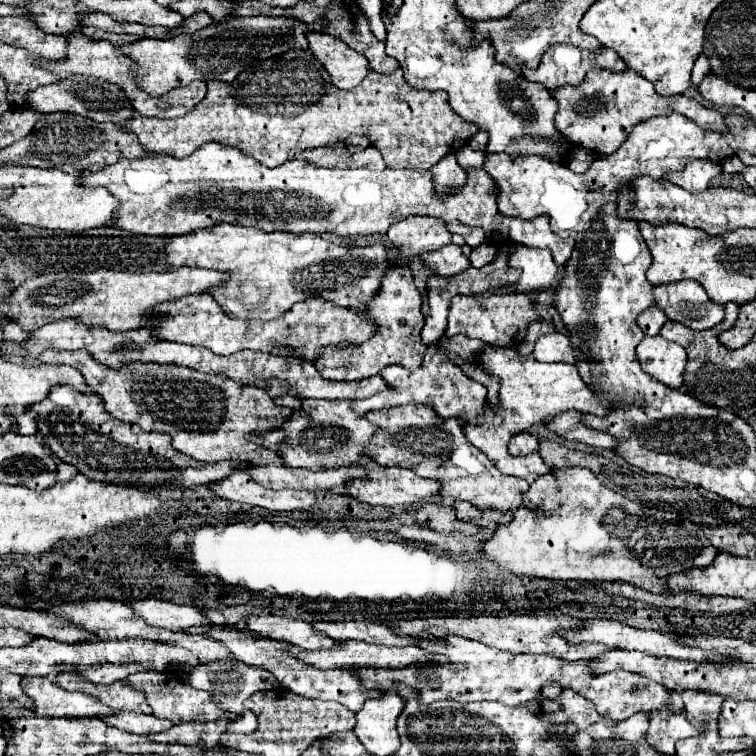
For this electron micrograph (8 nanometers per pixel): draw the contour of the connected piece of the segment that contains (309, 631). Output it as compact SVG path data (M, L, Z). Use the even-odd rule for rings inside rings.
M248 615L246 629L270 639L298 645L302 649L328 649L328 645L336 645L336 641L324 633L314 633L310 623L276 615Z

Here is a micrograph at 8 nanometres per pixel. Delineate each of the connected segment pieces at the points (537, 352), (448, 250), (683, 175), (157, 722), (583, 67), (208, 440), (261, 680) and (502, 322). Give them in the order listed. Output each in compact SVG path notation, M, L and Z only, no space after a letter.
M564 333L540 335L534 347L534 357L542 363L576 363L576 355Z
M452 243L438 249L438 251L422 253L420 257L426 263L430 263L432 271L438 275L456 275L456 273L470 267L470 261L462 255L462 249L458 245L452 245Z
M692 161L684 171L672 173L672 183L686 189L706 189L708 181L722 173L722 167L712 161Z
M112 711L112 717L104 717L104 723L116 729L124 729L128 733L138 733L138 735L160 733L170 729L172 725L168 719L158 719L154 715L144 715L136 711Z
M560 43L560 45L552 45L552 47L544 53L544 57L542 57L538 69L524 69L522 75L524 75L524 79L528 79L528 81L542 83L542 85L548 87L548 89L556 89L556 87L562 87L562 85L578 85L578 83L582 83L584 75L586 75L590 69L594 69L594 67L612 69L612 71L624 71L624 69L626 69L624 61L618 57L618 53L616 53L614 49L602 47L602 49L598 49L598 51L586 51L586 49L578 49L578 47L574 47L574 45L564 45L564 43Z
M44 349L38 359L24 359L24 351L10 355L10 361L16 363L52 363L52 365L72 365L78 369L86 385L96 393L104 409L120 419L142 427L144 431L168 433L172 437L172 447L196 461L242 461L248 463L248 473L256 483L270 489L340 489L346 481L356 477L366 477L362 467L340 467L326 471L310 469L290 469L282 465L282 457L270 449L264 449L254 443L254 437L260 437L286 419L290 419L292 409L278 407L268 397L268 393L256 385L242 385L232 381L226 375L208 375L180 365L158 365L158 363L128 363L120 369L110 369L100 365L86 349L78 351L56 351Z
M210 661L210 663L200 663L196 667L192 667L192 679L186 681L188 685L192 685L194 689L204 689L208 693L212 693L212 699L216 701L216 705L220 705L222 709L228 709L228 713L240 713L242 711L242 703L252 697L258 691L268 691L274 685L278 685L276 677L272 673L268 673L266 669L260 667L250 667L244 665L242 661Z
M512 293L512 295L456 295L450 305L448 315L448 327L446 335L454 337L458 333L480 339L488 345L496 347L516 347L524 341L526 329L532 321L536 321L538 315L532 309L532 301L528 295Z

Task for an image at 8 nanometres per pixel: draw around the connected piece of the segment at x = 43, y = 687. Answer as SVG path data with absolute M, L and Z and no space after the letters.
M22 677L22 691L34 701L34 711L50 717L102 717L110 713L84 691L64 691L46 677Z

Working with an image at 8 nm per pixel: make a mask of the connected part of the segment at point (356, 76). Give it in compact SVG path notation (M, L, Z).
M308 33L310 51L324 65L332 85L352 89L368 75L368 61L362 53L352 51L344 41L326 33Z

